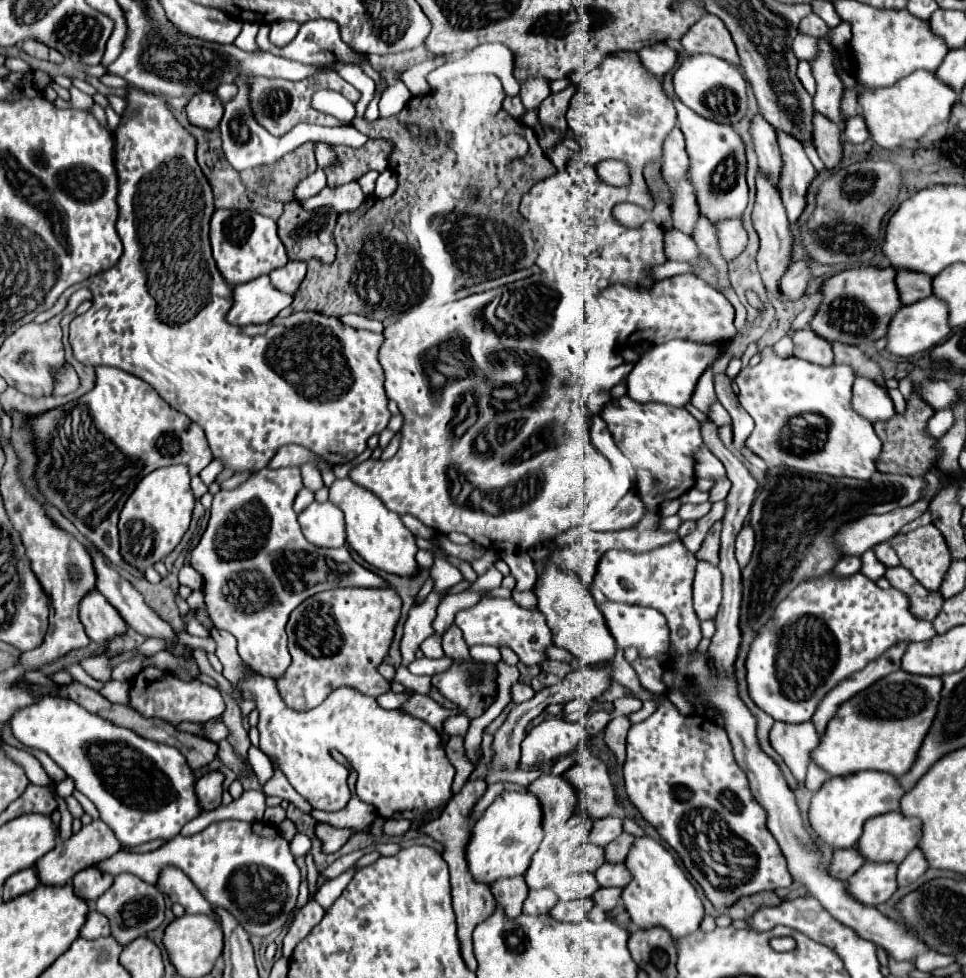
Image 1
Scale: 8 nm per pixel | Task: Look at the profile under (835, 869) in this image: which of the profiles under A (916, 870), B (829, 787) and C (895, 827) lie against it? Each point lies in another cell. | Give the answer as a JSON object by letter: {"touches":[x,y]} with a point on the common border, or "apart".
{"A":"apart","B":{"touches":[845,848]},"C":{"touches":[860,854]}}

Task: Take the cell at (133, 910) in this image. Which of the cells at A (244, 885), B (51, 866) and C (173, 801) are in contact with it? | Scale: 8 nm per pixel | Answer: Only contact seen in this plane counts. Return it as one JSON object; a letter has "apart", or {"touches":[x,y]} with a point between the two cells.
{"A":{"touches":[136,876]},"B":"apart","C":"apart"}

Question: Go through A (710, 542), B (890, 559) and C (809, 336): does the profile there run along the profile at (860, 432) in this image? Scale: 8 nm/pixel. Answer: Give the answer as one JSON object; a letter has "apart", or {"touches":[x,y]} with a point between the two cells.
{"A":"apart","B":"apart","C":{"touches":[812,362]}}

